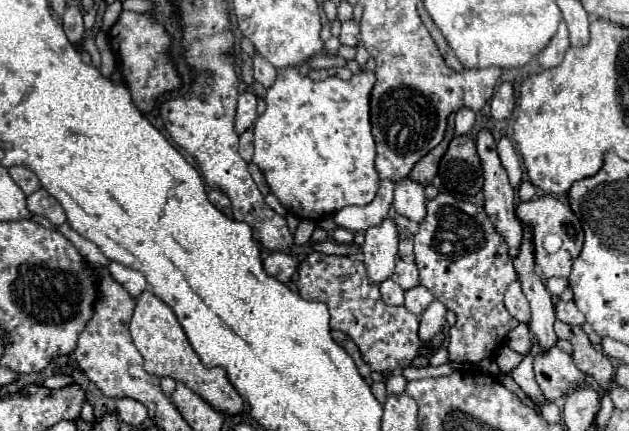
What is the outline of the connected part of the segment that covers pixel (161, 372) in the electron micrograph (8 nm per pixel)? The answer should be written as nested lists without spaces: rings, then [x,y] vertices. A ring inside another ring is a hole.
[[[144,290],[138,300],[136,308],[130,320],[130,334],[134,340],[134,346],[144,358],[144,370],[148,374],[156,376],[168,376],[174,380],[184,382],[190,390],[194,390],[198,396],[202,396],[210,406],[224,414],[238,414],[242,410],[242,398],[230,384],[224,368],[206,368],[198,354],[194,352],[192,344],[188,342],[182,326],[178,324],[174,312],[170,306],[166,306],[160,298],[156,298],[150,290]]]

